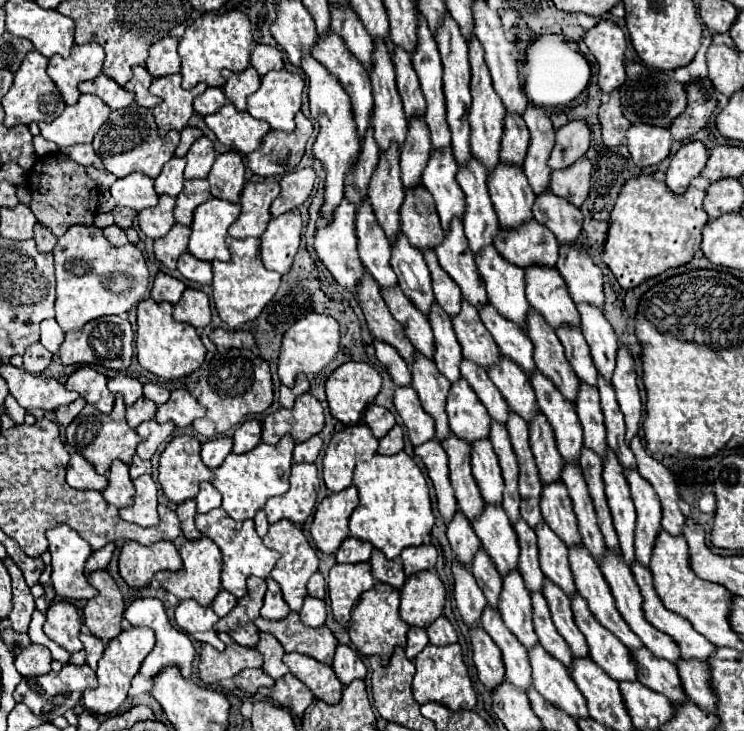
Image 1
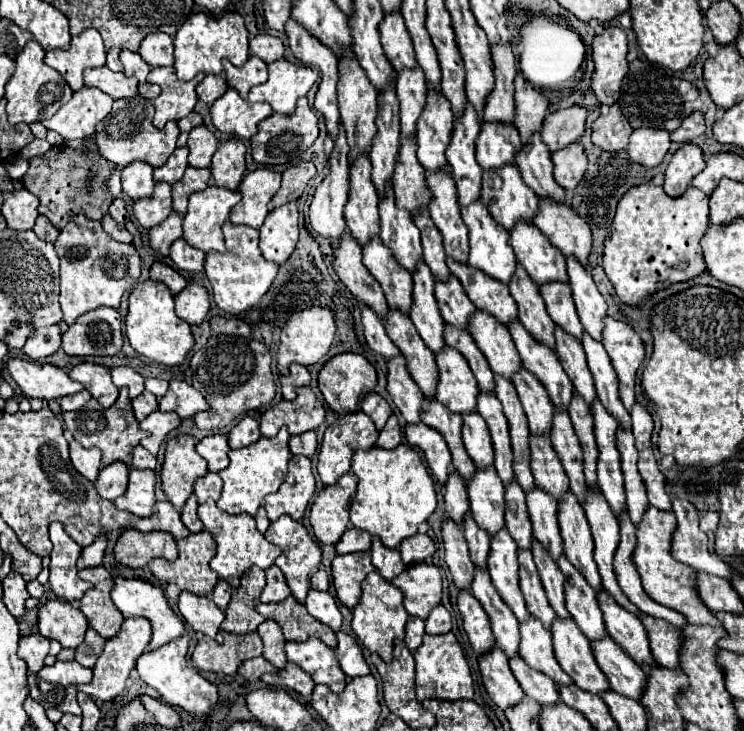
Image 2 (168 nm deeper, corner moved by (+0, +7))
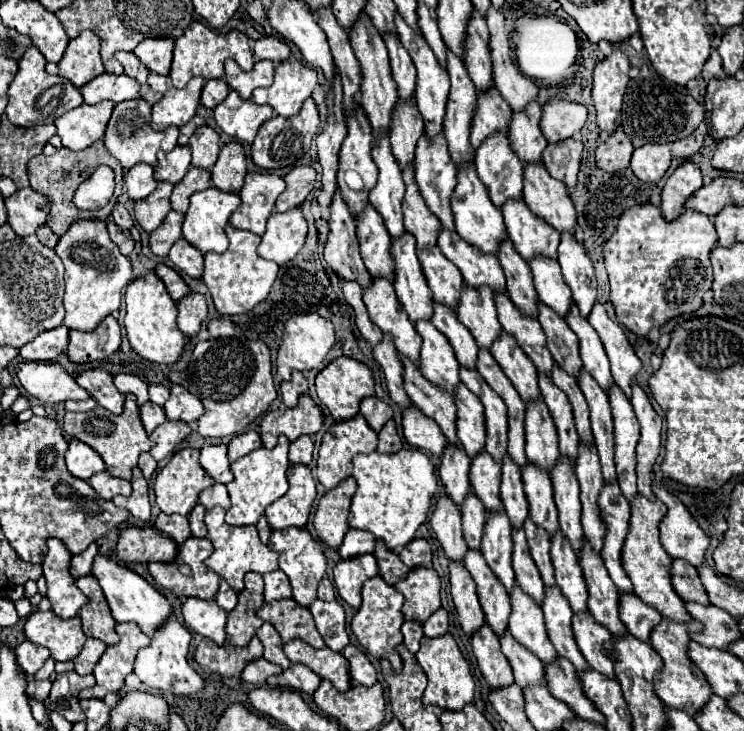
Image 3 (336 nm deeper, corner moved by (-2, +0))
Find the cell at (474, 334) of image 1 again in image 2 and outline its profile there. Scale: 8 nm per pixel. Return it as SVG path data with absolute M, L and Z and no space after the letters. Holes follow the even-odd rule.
M450 276L448 282L436 280L436 300L440 306L440 314L448 326L454 326L458 330L468 330L470 318L474 316L476 310L470 298L466 298L466 292L462 290L458 278Z

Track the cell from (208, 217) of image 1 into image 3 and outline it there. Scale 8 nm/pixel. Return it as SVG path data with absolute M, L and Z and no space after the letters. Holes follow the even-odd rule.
M216 187L194 193L184 219L184 239L202 253L224 253L228 249L224 227L238 205L238 195L224 193Z

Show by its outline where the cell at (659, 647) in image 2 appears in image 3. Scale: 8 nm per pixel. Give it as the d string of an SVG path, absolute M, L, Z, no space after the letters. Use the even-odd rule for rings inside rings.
M620 593L620 621L638 639L650 643L650 631L660 621L660 613L652 605L644 605L634 593Z

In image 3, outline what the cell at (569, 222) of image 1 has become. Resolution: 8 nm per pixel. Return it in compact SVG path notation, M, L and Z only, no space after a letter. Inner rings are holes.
M530 101L520 113L512 113L512 129L508 129L508 137L512 141L512 149L524 163L538 163L548 145L538 127L540 115L542 107L538 101Z

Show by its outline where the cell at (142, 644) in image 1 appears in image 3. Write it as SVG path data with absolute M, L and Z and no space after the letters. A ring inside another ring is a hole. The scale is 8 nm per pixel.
M120 623L116 625L116 633L120 635L120 641L104 651L94 667L96 685L84 689L78 695L80 699L104 699L106 693L120 691L120 687L124 685L124 677L134 669L138 651L150 643L150 637L146 637L136 623Z

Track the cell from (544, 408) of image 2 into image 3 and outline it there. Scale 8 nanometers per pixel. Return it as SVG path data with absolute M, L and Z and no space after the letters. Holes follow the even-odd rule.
M502 329L500 337L492 343L490 353L524 401L534 401L540 397L536 367L532 365L530 357L520 349L520 345L516 345L516 339L510 333Z

